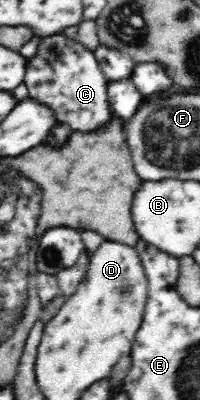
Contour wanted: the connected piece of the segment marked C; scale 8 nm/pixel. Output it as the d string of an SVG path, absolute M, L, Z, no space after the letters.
M62 33L47 36L41 40L35 55L27 60L23 82L26 84L30 99L46 105L54 113L59 124L67 124L73 131L92 133L98 129L106 129L114 119L107 93L109 81L100 69L94 52Z

